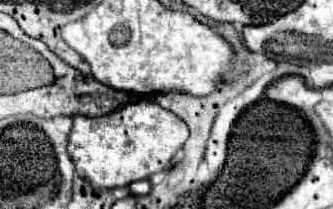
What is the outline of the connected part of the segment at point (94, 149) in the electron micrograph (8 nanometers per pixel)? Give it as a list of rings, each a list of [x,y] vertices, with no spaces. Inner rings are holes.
[[[137,101],[101,117],[75,115],[67,153],[71,155],[75,169],[91,187],[113,189],[139,179],[149,179],[163,171],[171,157],[185,145],[187,137],[189,129],[177,115],[165,111],[157,103]]]

